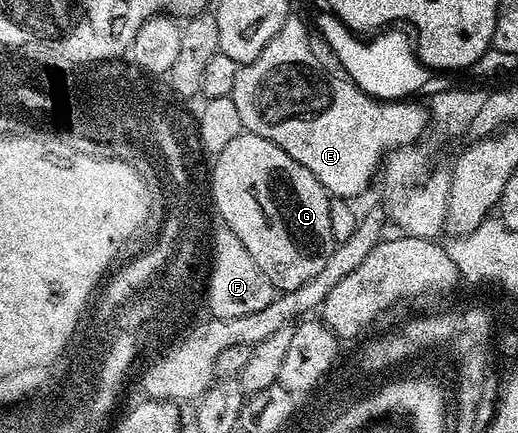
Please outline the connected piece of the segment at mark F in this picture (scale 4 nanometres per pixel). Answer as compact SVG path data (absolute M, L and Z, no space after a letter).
M219 229L213 235L213 258L210 261L210 276L206 284L205 303L212 316L217 319L243 317L245 314L257 313L265 308L277 296L277 289L257 269L257 261L249 257L249 249L226 229Z

